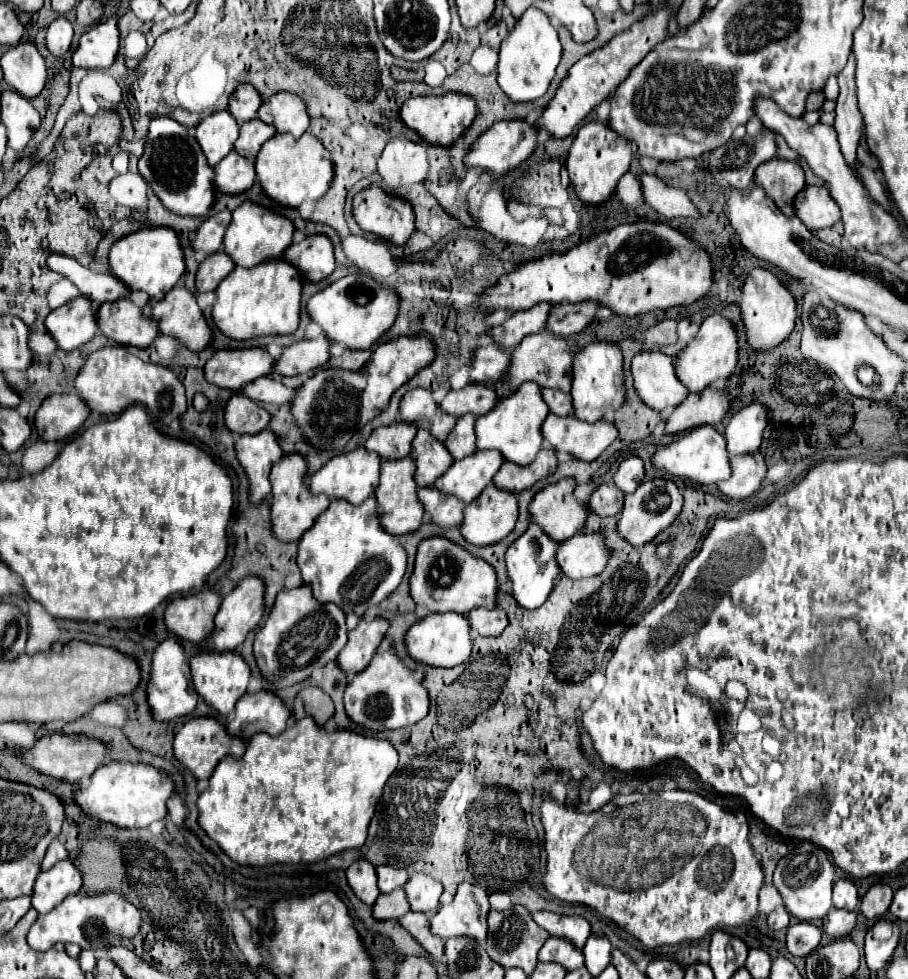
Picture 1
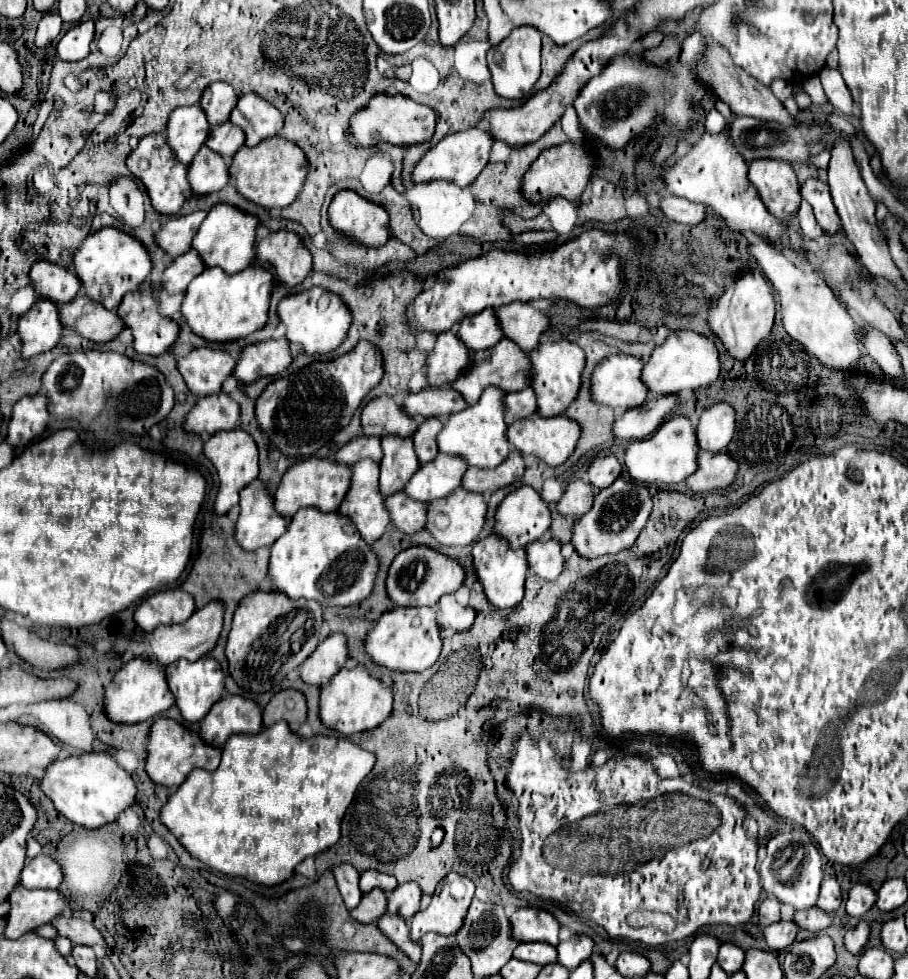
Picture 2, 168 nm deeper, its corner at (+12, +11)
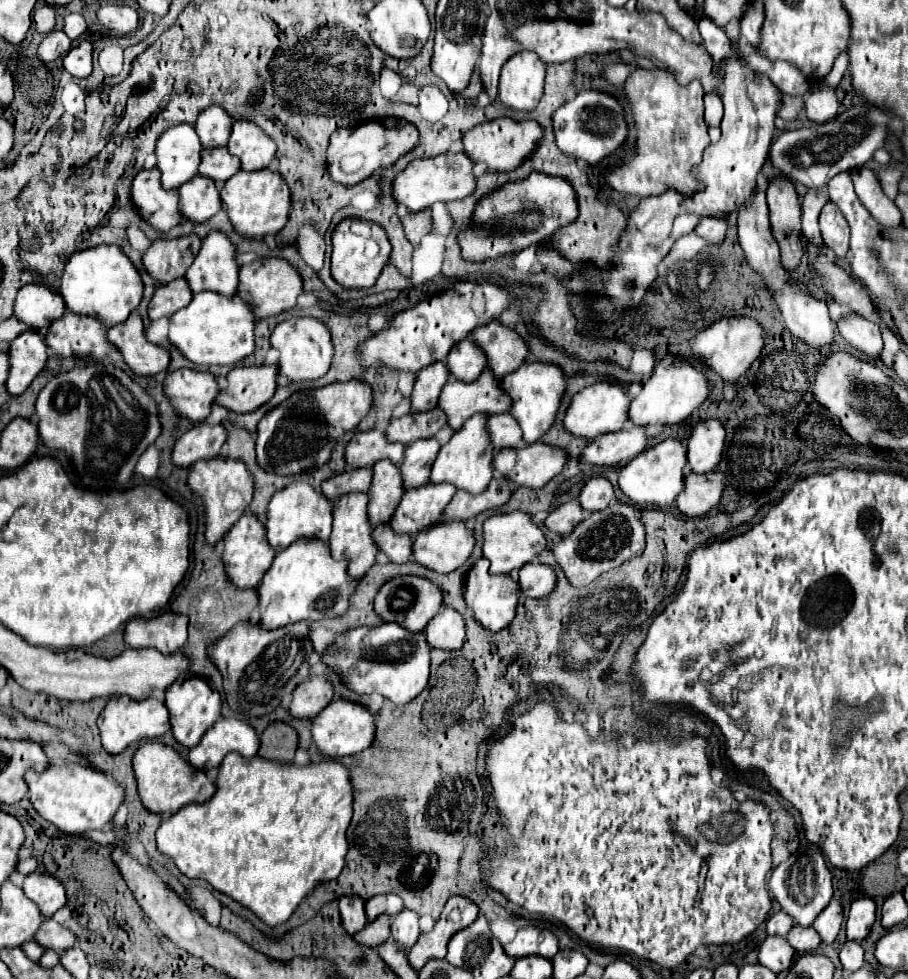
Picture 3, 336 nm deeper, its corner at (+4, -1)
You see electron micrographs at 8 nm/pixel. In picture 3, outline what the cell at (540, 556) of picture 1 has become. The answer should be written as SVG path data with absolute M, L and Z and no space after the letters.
M481 557L465 577L465 587L463 587L463 599L465 605L473 611L473 617L477 623L481 623L489 631L501 631L505 629L511 619L515 617L515 607L517 607L517 581L511 575L489 575L489 561Z

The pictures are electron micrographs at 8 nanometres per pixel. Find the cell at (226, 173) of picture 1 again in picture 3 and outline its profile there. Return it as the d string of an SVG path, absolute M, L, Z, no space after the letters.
M193 177L179 189L179 215L191 223L205 223L217 211L221 211L221 199L217 195L217 185L209 179Z

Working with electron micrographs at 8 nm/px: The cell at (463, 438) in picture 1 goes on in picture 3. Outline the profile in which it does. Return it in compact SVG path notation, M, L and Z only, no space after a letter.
M435 437L411 443L405 449L405 457L399 467L405 489L421 487L421 485L429 483L429 467L433 465L437 451L439 451L439 441Z

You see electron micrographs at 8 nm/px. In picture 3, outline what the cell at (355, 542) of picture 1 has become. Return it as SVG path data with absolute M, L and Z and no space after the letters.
M299 539L285 551L277 551L271 569L257 585L259 595L259 627L279 629L299 621L317 621L325 617L339 617L349 607L349 595L359 581L345 575L345 559L337 563L327 549L327 543L315 539Z

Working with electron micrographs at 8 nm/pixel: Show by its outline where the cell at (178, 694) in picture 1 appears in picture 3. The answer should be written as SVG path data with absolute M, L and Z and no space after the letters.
M111 697L97 719L97 727L101 733L103 749L111 755L117 755L135 741L165 735L169 731L169 711L165 709L161 701L155 701L155 699L135 701L135 699L113 699Z

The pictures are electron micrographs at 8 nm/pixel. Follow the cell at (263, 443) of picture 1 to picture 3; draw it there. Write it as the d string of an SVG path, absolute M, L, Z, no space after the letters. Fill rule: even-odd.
M207 459L207 461L195 463L187 475L187 487L203 501L203 507L205 507L205 543L207 545L217 545L221 535L225 531L229 531L229 527L233 527L239 521L239 517L245 513L245 507L241 507L241 505L249 505L253 499L253 481L251 481L247 467L241 461L233 463L231 459ZM233 495L241 497L239 505L231 503Z

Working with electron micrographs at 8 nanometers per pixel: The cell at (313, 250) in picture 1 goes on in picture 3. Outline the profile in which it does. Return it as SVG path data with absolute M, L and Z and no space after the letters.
M279 257L255 259L239 269L237 297L251 305L255 319L273 317L273 315L293 309L295 301L301 293L303 293L301 291L301 277L297 275L297 271L293 271L293 267L289 267L289 263L285 263L285 259L279 259Z

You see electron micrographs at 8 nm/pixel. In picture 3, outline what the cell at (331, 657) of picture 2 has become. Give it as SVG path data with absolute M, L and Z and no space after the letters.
M311 677L309 681L297 685L293 691L293 701L289 705L291 717L313 719L319 715L333 699L333 687L327 677Z

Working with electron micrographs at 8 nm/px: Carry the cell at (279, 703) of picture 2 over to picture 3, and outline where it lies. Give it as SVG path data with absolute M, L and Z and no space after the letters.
M271 723L261 733L261 747L257 751L259 757L267 761L293 763L293 755L297 751L297 733L285 723Z

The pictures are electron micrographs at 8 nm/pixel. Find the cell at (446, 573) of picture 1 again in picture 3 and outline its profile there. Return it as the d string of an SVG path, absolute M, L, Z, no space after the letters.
M393 577L391 581L387 581L377 597L375 597L375 613L387 621L387 623L399 623L401 627L405 627L411 633L419 633L425 629L425 625L429 623L429 619L433 619L433 615L437 615L441 607L441 591L437 591L437 587L433 587L431 581L421 579L421 577Z

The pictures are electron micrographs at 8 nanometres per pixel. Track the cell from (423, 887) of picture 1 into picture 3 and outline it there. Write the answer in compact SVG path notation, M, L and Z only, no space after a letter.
M405 909L391 919L391 937L395 943L411 949L419 939L419 915Z

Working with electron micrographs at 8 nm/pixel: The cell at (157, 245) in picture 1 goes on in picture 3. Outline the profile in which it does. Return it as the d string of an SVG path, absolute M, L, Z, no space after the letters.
M97 245L77 251L69 257L57 291L71 313L95 317L105 329L109 329L117 323L123 323L129 313L137 309L143 297L143 283L133 263L117 245Z

